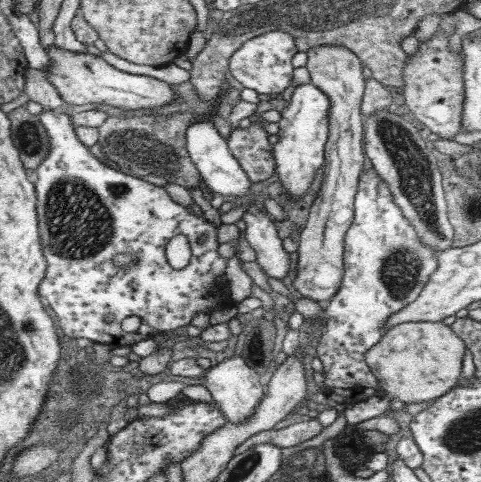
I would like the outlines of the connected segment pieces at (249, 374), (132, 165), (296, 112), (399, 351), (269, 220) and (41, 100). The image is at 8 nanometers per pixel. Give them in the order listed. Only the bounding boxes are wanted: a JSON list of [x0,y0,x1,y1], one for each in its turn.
[[203,354,264,421],[89,112,202,190],[273,84,330,202],[365,321,465,404],[244,202,290,280],[24,68,65,110]]

